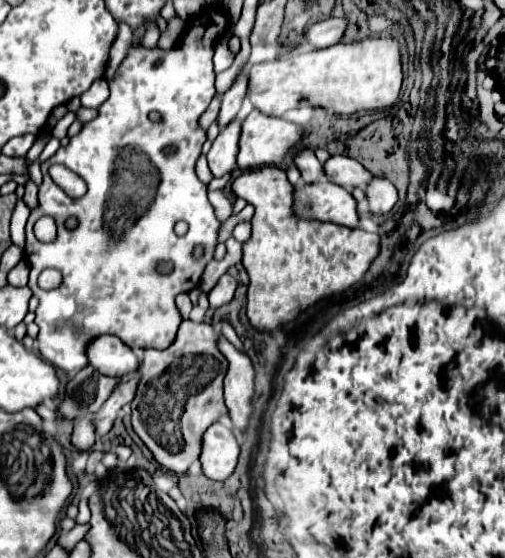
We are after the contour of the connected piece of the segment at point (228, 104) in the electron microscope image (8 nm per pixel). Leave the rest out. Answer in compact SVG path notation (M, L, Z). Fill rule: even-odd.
M241 71L239 77L235 79L235 83L231 85L231 89L223 95L223 103L221 103L221 111L219 111L219 127L223 129L229 121L233 121L243 105L243 99L247 95L247 71Z

